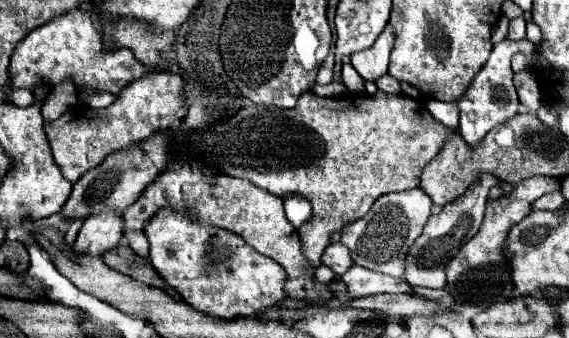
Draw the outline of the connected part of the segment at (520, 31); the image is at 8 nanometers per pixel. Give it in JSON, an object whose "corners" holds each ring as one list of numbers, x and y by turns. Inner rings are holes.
{"corners":[[522,16,510,20,510,32,508,32,508,38,510,38,510,40,522,40,524,36,526,36,526,20,524,20]]}

